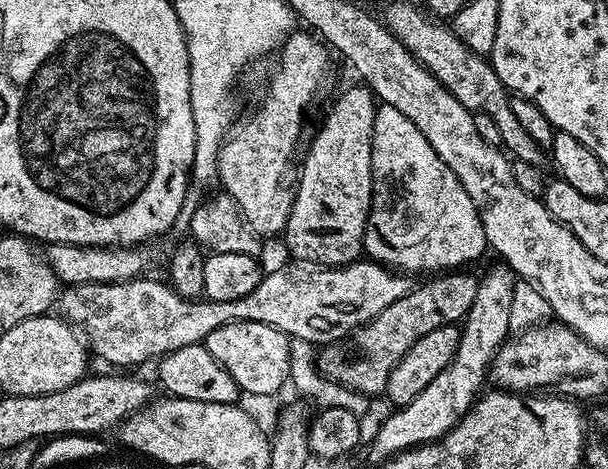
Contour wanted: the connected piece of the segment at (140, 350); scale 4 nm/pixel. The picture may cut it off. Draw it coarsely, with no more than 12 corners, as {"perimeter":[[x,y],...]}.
{"perimeter":[[370,259],[264,272],[241,299],[166,280],[64,288],[57,313],[111,365],[230,321],[322,347],[413,288]]}

